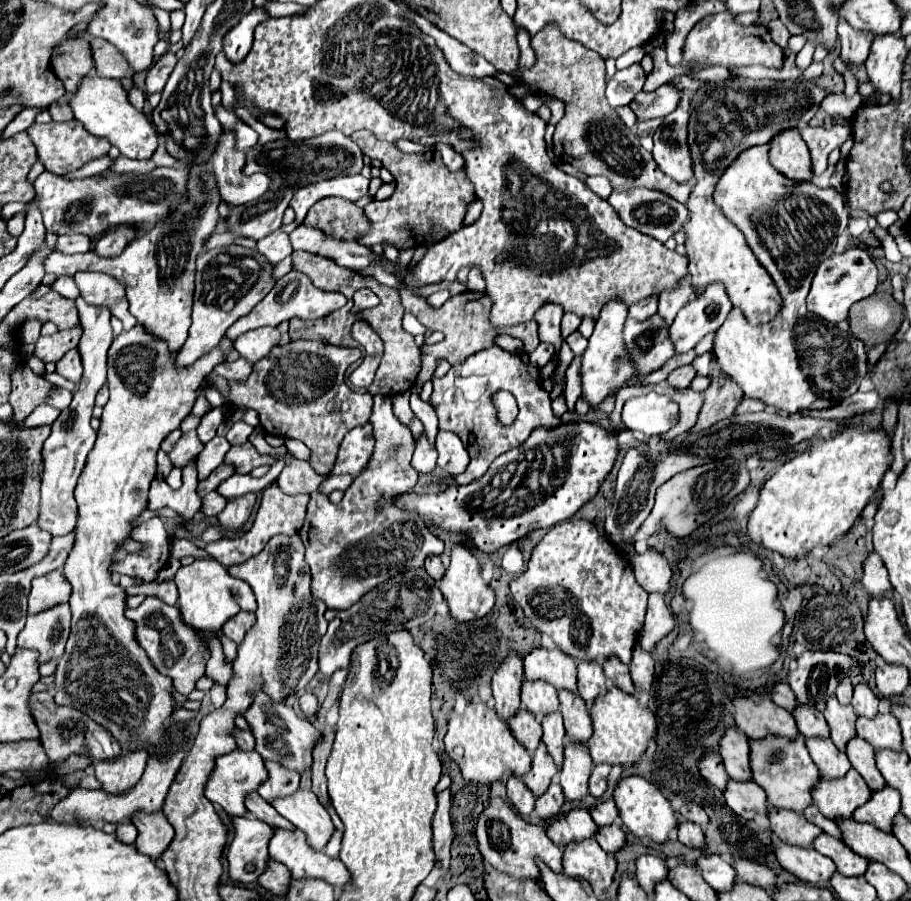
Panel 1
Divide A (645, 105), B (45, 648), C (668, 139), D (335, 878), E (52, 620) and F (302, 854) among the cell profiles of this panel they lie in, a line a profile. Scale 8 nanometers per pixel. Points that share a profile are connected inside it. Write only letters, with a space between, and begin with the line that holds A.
A
B E
C
D F

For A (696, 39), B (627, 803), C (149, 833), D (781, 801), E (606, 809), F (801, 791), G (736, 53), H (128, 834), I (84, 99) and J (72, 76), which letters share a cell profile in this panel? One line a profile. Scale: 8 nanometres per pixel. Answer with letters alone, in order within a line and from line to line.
A G
B
C
D F
E
H
I
J

